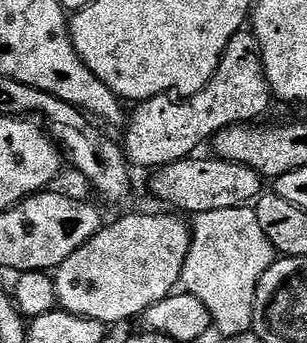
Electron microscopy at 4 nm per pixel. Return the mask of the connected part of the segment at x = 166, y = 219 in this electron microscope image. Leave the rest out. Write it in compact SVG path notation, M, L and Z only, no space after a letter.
M172 214L169 215L129 215L101 228L91 241L82 245L63 265L57 268L54 274L54 283L56 285L58 306L64 311L75 313L77 316L91 317L92 320L99 320L100 323L112 325L112 323L121 323L135 316L135 318L142 316L148 308L172 294L180 284L183 265L186 263L187 253L190 251L192 230L187 223L184 224L179 220L182 218Z

